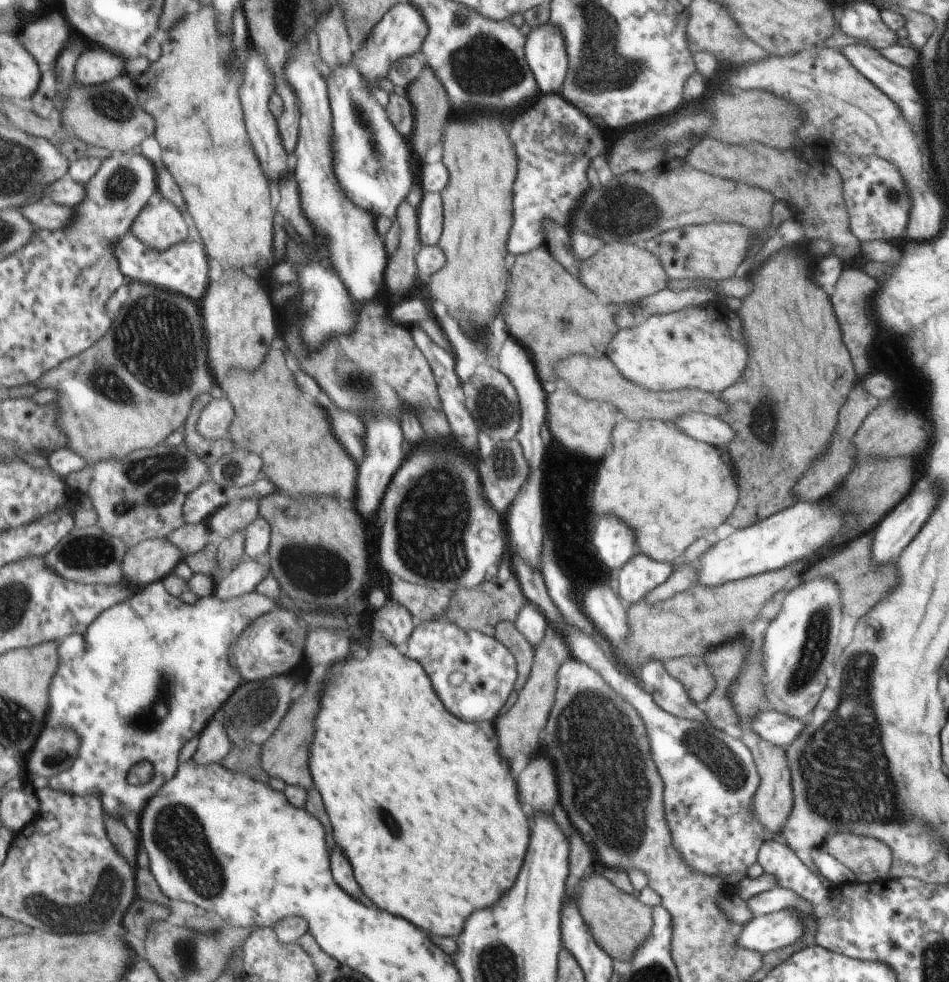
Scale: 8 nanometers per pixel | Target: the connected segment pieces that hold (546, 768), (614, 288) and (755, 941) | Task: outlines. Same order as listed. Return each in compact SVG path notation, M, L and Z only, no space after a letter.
M538 754L528 763L519 775L519 786L522 798L531 806L531 813L537 813L538 809L552 813L559 786L556 786L552 762L546 756Z
M632 242L605 243L579 268L579 280L588 290L607 304L631 304L668 287L668 276L662 268L661 259L644 246Z
M782 909L745 924L739 935L739 945L763 954L794 946L804 936L801 914L792 909Z

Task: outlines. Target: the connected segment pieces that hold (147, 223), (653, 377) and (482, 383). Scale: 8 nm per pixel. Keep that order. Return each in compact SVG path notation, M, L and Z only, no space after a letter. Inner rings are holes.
M162 198L158 206L147 206L134 222L130 233L146 242L151 249L167 251L190 240L191 218L178 204Z
M716 300L665 315L652 315L639 320L631 327L618 330L612 338L612 343L608 345L606 356L610 357L628 380L645 389L661 392L692 389L713 396L741 380L750 364L750 346L743 331L740 314L737 310L725 307L720 300Z
M485 361L462 384L462 388L465 405L480 431L486 432L494 442L498 443L516 438L521 428L521 403L516 388L504 372L498 368L494 369Z

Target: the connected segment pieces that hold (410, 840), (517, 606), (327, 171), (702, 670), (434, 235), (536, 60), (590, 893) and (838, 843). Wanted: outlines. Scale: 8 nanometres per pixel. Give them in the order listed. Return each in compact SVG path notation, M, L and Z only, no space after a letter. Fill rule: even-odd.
M370 642L364 660L350 660L346 658L344 668L330 666L332 672L326 671L325 692L323 693L321 713L318 715L317 732L313 742L311 755L311 771L315 778L317 789L323 797L323 802L333 825L336 844L340 845L350 858L350 864L356 882L364 894L376 904L381 911L391 915L408 919L416 926L422 926L430 936L458 938L465 930L468 916L482 908L494 906L506 890L510 890L516 883L523 868L524 856L527 856L528 842L531 842L528 816L518 800L516 780L510 774L510 766L506 758L498 752L499 738L497 732L492 734L492 721L482 721L478 724L468 724L452 716L444 703L440 700L432 686L430 677L420 664L414 659L396 651L394 645L386 642Z
M510 576L508 580L502 580L502 586L498 586L498 588L494 588L492 582L486 581L469 589L464 587L456 589L450 594L449 607L447 611L443 612L444 616L442 617L462 629L480 631L495 638L496 626L501 621L514 623L517 614L525 604L520 585L516 576Z
M309 35L297 45L285 67L287 79L297 90L303 112L301 141L294 152L297 157L295 178L301 192L303 209L317 230L329 241L331 259L349 286L350 296L355 302L367 303L376 300L376 294L382 288L384 268L387 268L386 252L382 238L378 236L376 216L356 206L339 179L335 167L335 126L329 81L318 72L318 55L320 56L317 35Z
M682 655L663 661L666 670L677 678L687 690L688 696L698 705L713 693L715 680L702 657Z
M422 193L421 204L417 208L417 227L422 246L439 244L443 231L443 200L441 193Z
M550 21L533 28L525 46L525 57L542 93L560 94L568 70L563 32Z
M597 867L580 888L576 900L583 919L591 926L596 942L614 960L632 961L653 932L653 908L642 903L637 894L625 893L614 886Z
M838 832L826 837L820 850L828 853L847 866L866 882L889 879L889 870L893 866L893 854L890 847L877 838Z

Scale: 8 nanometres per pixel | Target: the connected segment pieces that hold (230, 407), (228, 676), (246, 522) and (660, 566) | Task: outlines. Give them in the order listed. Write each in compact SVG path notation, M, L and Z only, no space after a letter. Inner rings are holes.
M225 397L213 399L201 414L199 429L207 437L220 440L222 437L230 436L230 430L236 420L236 408L234 404Z
M158 581L152 583L147 588L142 588L140 592L136 593L135 596L126 602L120 602L112 608L108 608L105 613L102 613L96 621L92 622L88 626L88 630L85 633L70 634L67 636L58 647L60 652L60 668L56 672L57 676L53 682L52 700L53 708L49 716L48 725L54 725L59 727L68 727L73 731L80 734L81 739L84 742L86 748L82 748L82 754L80 754L80 760L76 762L76 766L68 769L68 772L59 774L51 780L51 787L57 791L64 791L68 795L87 797L90 794L100 794L106 802L106 812L122 818L126 812L130 810L136 810L136 812L144 812L144 808L148 806L148 802L164 788L164 784L168 780L172 781L174 776L177 776L177 772L181 768L180 754L184 750L184 746L205 732L205 728L212 721L226 705L226 702L230 698L234 698L234 694L237 692L237 688L243 685L245 678L243 677L242 671L239 666L235 663L234 648L238 641L241 640L241 636L250 625L258 621L260 618L266 616L268 613L274 612L276 609L282 609L275 598L255 593L248 593L240 598L221 599L214 595L213 597L202 597L198 599L198 602L189 604L184 602L180 597L175 597L165 585L164 581ZM138 762L152 762L156 766L156 774L154 778L144 784L144 786L132 786L130 780L128 780L128 774L130 770L138 764Z
M254 499L232 500L219 509L210 519L212 532L223 542L232 533L246 530L261 516L261 502Z
M637 552L630 561L620 567L617 594L626 607L629 607L662 584L672 572L673 563L657 561Z

